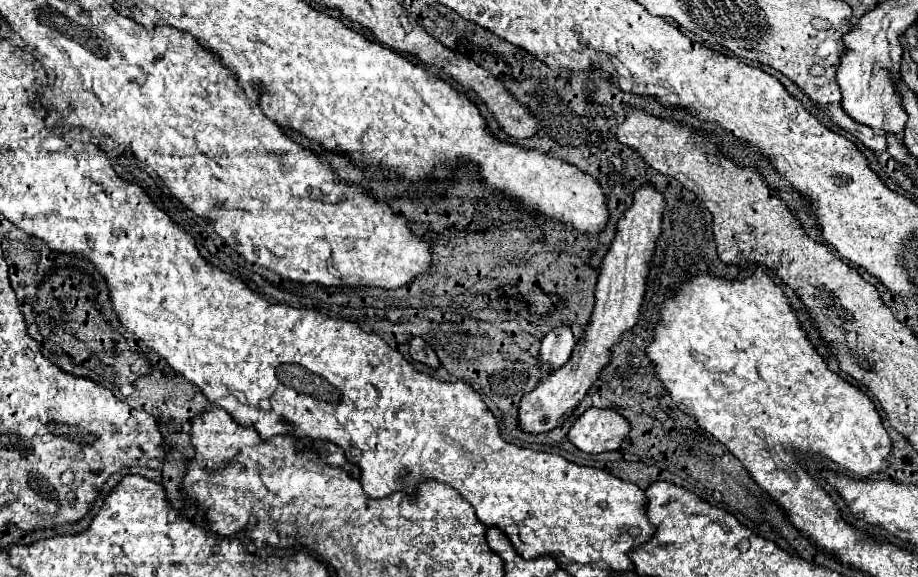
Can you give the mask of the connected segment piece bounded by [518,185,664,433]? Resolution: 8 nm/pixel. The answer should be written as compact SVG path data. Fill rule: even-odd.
M644 185L636 191L634 203L618 221L618 233L612 241L610 251L602 259L602 267L600 267L600 275L594 291L596 305L594 305L592 319L584 329L584 335L576 343L576 339L572 339L572 331L566 325L560 325L542 339L538 363L542 367L550 367L552 373L542 383L538 383L532 393L522 397L518 407L518 427L522 431L546 433L558 427L562 421L566 421L572 415L574 407L586 397L598 373L608 365L610 349L614 347L614 343L620 341L622 333L626 333L636 325L638 311L646 291L648 265L654 253L656 239L660 237L660 231L662 231L660 229L662 211L664 211L664 197L654 187ZM572 347L574 347L574 353L572 353Z

